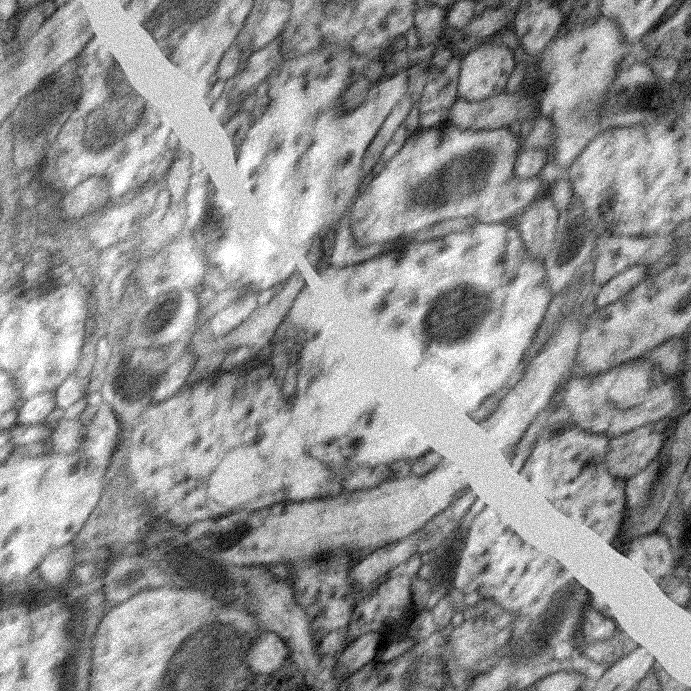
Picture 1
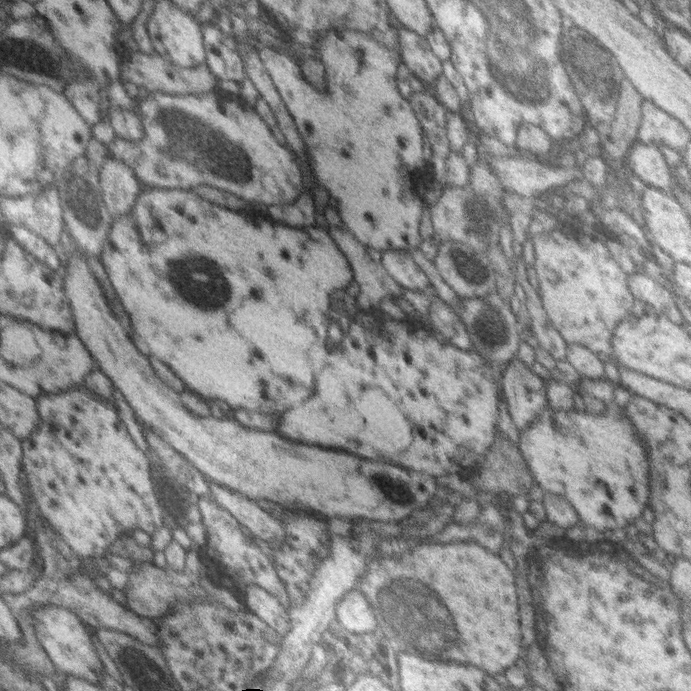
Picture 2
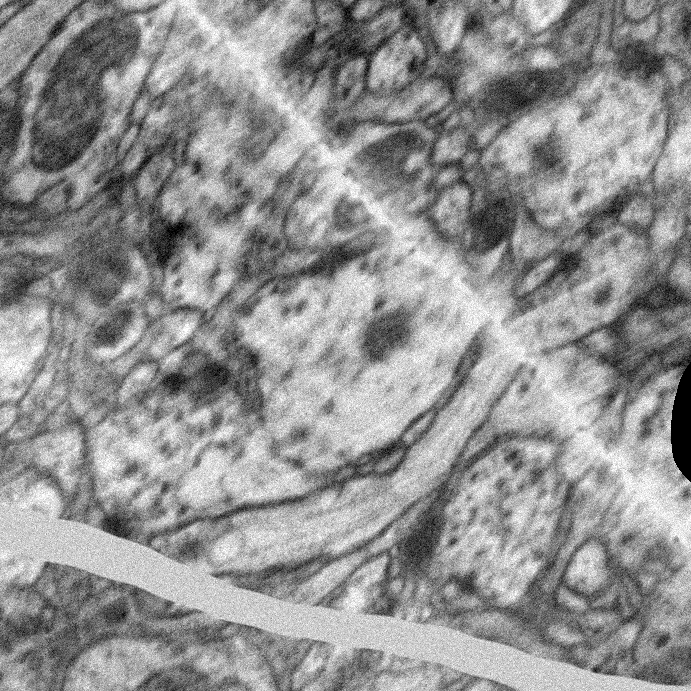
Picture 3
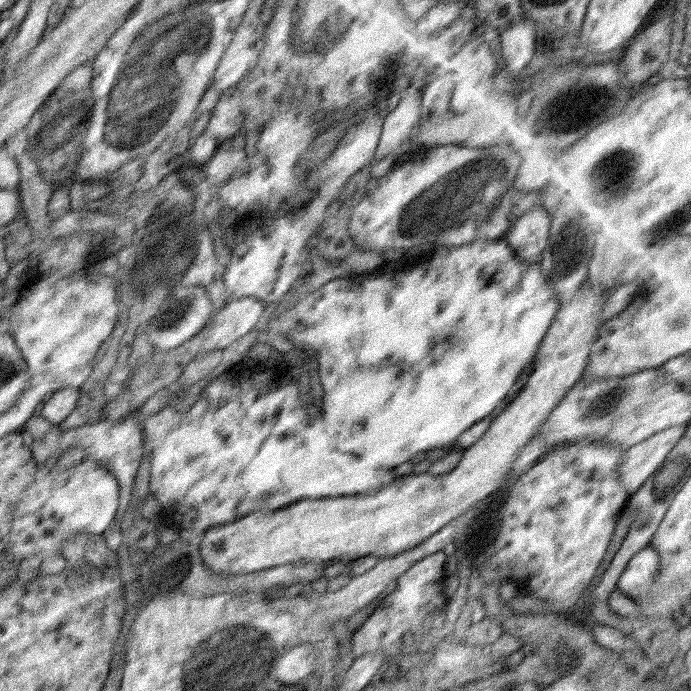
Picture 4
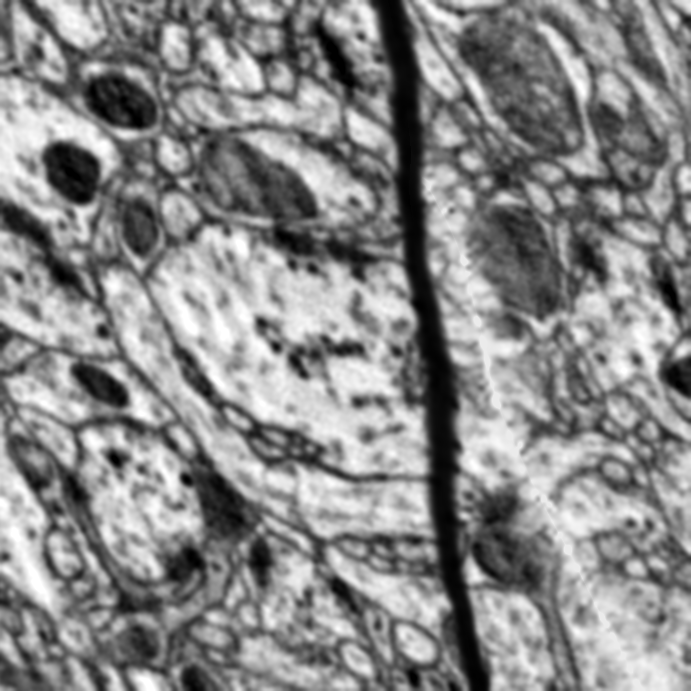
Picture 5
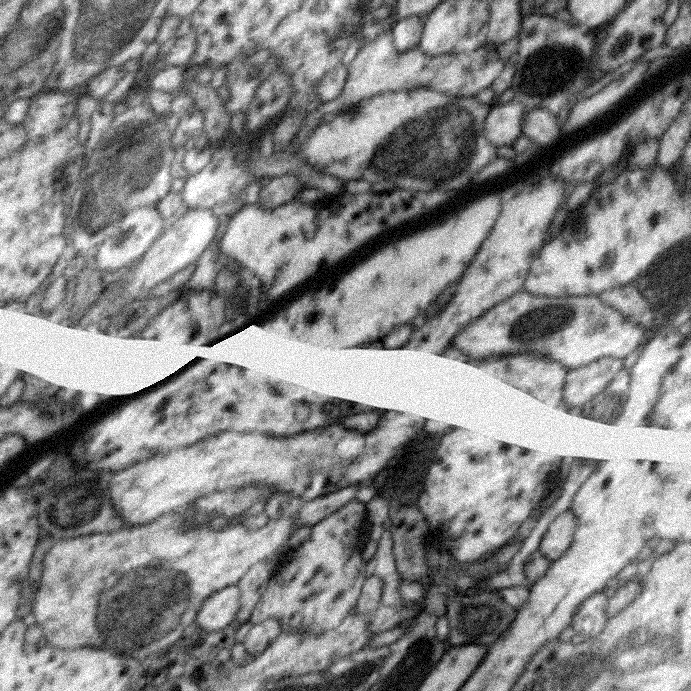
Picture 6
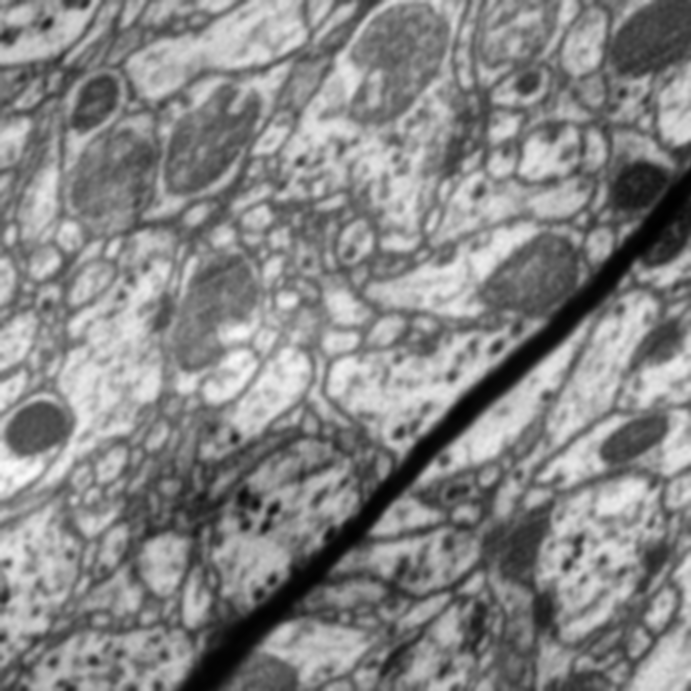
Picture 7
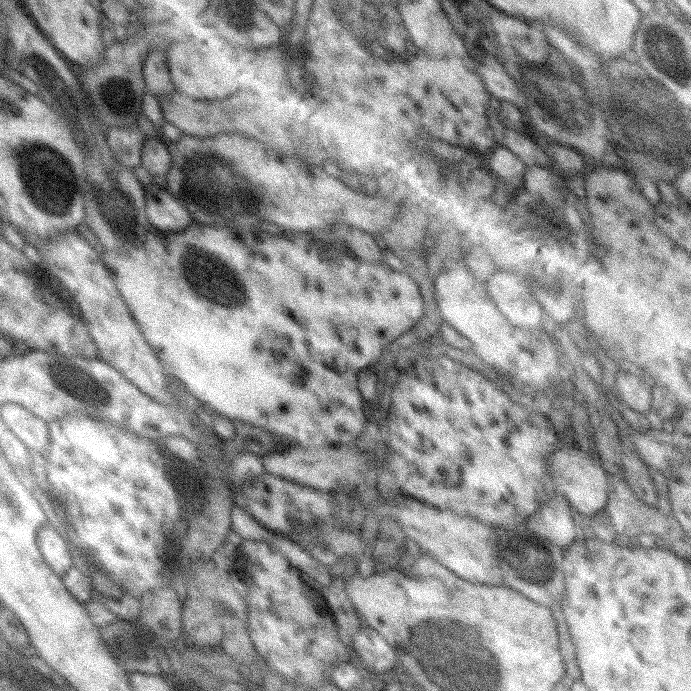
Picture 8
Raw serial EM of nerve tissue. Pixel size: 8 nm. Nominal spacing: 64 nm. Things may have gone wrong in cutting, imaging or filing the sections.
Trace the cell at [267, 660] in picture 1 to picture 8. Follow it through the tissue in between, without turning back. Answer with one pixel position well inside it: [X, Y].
[370, 652]

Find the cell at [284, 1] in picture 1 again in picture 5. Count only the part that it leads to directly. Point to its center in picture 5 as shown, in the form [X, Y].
[432, 73]

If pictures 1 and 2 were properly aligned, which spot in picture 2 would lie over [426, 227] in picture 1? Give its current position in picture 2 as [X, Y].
[229, 194]

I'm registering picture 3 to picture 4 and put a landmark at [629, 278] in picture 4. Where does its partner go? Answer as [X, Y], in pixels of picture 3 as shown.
[549, 253]

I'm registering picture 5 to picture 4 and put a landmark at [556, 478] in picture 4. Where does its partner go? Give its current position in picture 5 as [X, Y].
[149, 461]

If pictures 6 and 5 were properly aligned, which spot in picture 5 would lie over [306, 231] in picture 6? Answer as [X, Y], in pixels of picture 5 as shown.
[378, 286]

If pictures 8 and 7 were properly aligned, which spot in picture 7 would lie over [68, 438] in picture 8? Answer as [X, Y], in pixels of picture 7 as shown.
[645, 494]

